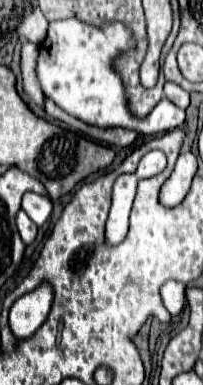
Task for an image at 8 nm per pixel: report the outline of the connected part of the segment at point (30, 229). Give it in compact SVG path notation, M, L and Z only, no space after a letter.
M20 210L20 212L18 212L16 224L18 224L18 232L20 232L20 236L22 236L24 244L32 244L32 242L34 242L34 238L36 238L38 228L34 226L34 222L28 218L28 214L26 214L24 210Z

